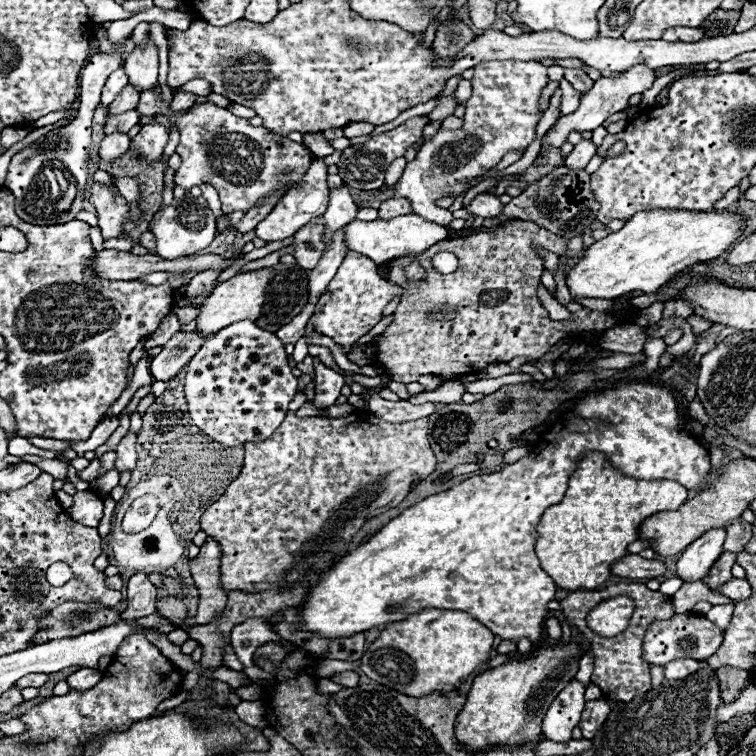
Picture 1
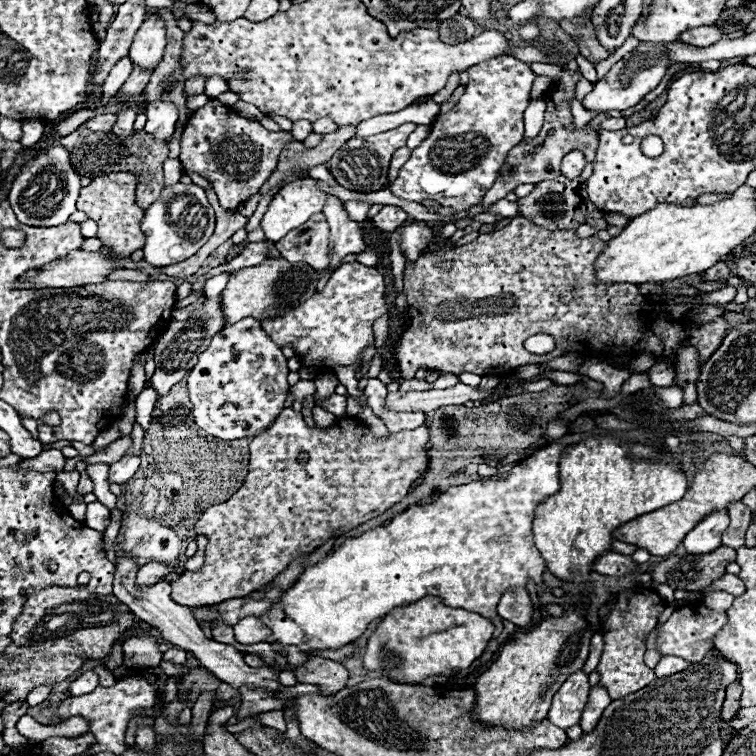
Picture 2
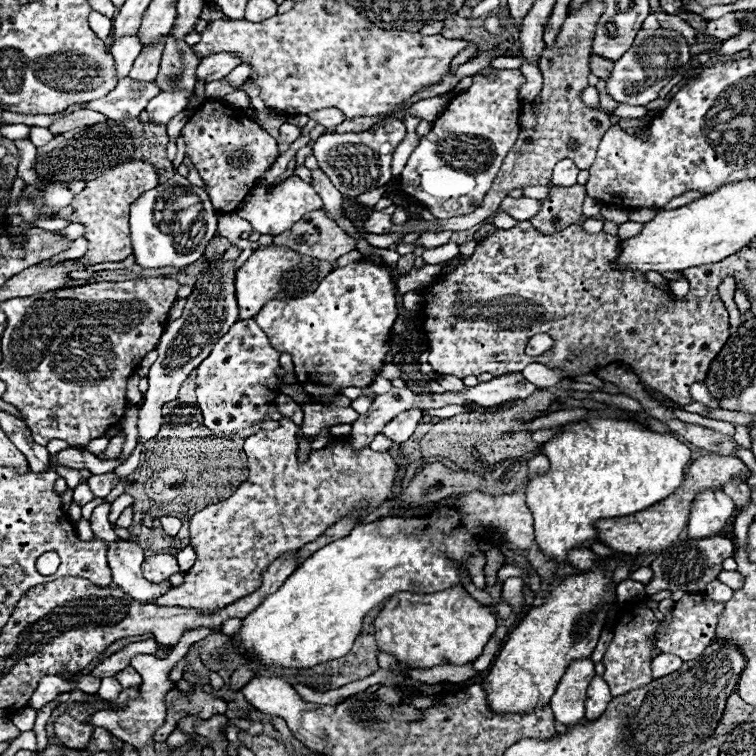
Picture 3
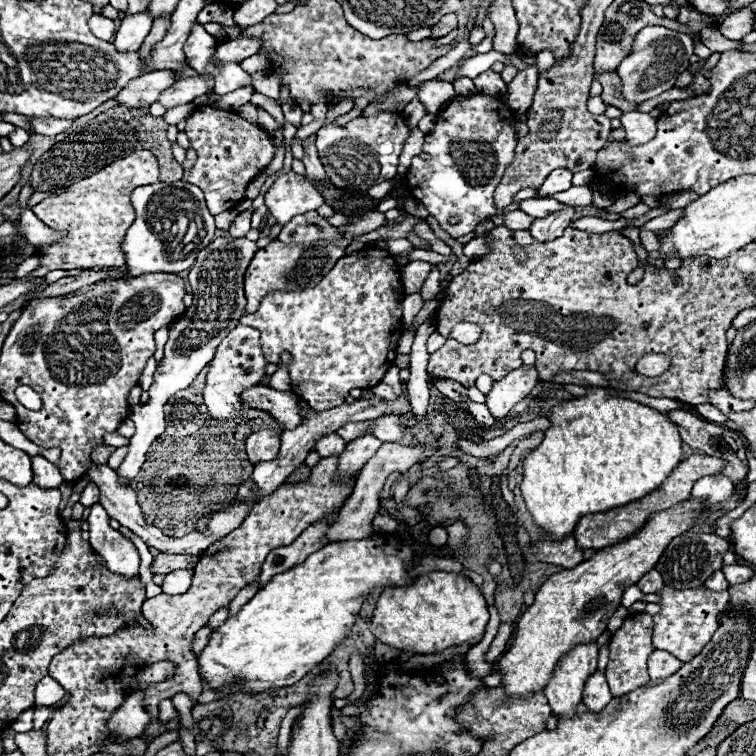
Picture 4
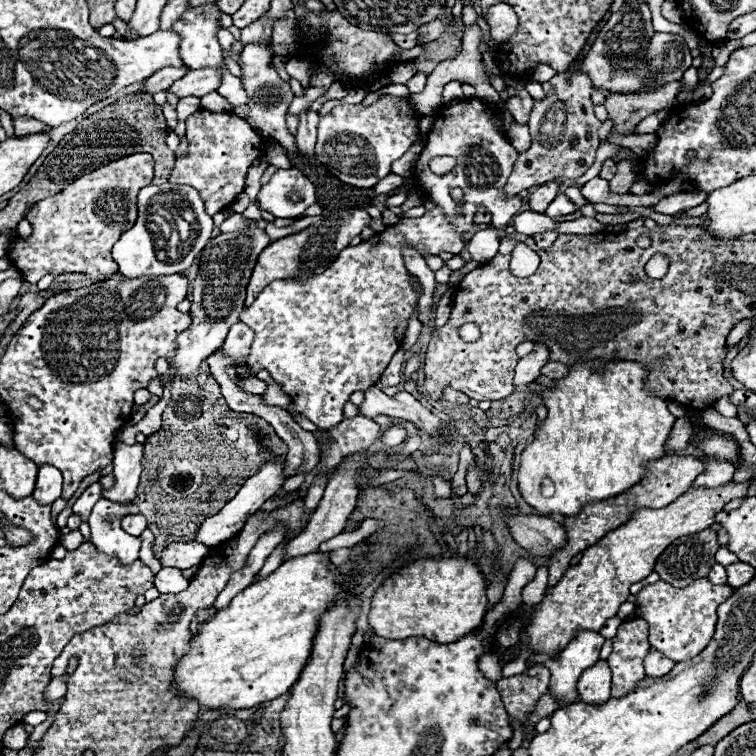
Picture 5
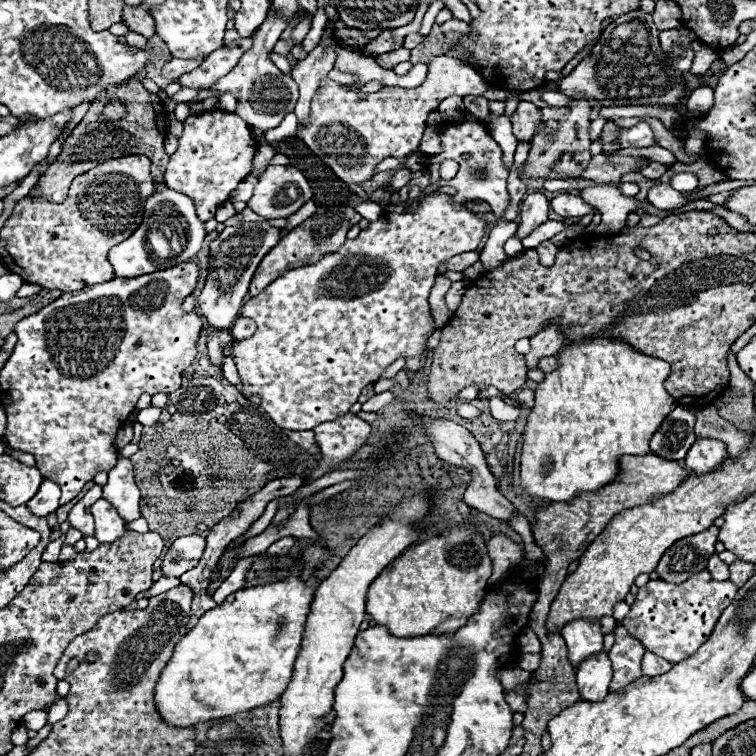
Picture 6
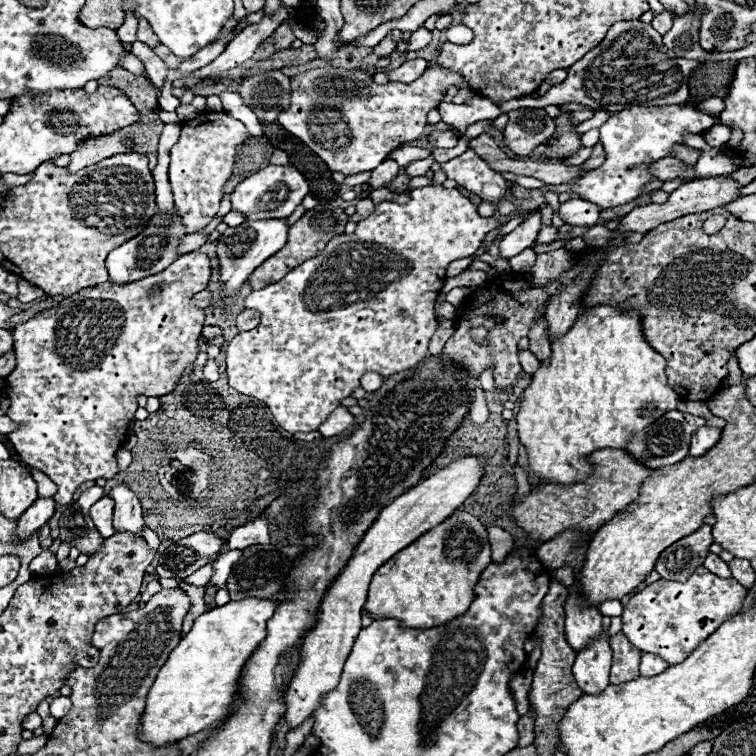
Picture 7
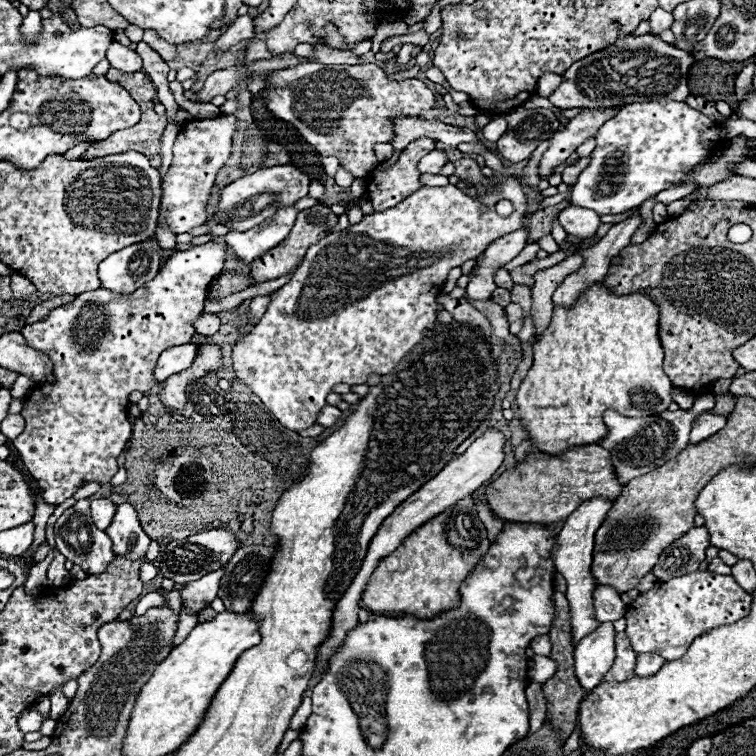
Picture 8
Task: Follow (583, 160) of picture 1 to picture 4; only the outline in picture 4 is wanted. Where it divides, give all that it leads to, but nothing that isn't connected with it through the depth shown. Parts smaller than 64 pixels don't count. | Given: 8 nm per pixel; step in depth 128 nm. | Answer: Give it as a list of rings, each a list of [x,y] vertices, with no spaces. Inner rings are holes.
[[[558,168],[558,170],[554,170],[554,172],[546,178],[546,182],[538,188],[538,198],[546,198],[546,196],[552,196],[552,194],[556,194],[556,192],[564,192],[564,190],[568,190],[570,186],[572,186],[572,174],[570,174],[568,170]]]

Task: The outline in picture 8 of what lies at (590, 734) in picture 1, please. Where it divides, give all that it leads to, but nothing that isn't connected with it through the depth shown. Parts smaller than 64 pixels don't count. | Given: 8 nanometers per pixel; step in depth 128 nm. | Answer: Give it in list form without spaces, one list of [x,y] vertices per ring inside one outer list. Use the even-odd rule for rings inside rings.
[[[604,622],[574,648],[576,676],[586,690],[602,684],[606,670],[614,662],[614,634],[612,622]]]

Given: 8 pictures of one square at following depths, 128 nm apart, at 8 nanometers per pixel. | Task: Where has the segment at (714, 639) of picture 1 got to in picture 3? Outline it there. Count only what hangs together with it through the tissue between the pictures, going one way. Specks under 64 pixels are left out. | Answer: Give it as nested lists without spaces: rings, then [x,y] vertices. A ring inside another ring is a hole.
[[[684,594],[680,600],[674,602],[672,614],[670,614],[670,624],[660,630],[658,634],[658,650],[660,652],[670,652],[680,656],[684,662],[698,658],[716,638],[716,622],[718,616],[722,614],[724,604],[722,602],[712,602],[706,594]]]

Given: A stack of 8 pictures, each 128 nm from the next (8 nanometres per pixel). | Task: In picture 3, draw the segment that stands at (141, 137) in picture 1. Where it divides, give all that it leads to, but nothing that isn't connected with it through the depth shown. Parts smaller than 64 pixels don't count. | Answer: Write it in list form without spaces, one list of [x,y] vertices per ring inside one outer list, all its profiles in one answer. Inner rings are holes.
[[[178,90],[178,92],[160,92],[156,98],[152,98],[146,106],[150,112],[150,120],[156,124],[168,124],[168,120],[182,112],[192,98],[192,92]]]

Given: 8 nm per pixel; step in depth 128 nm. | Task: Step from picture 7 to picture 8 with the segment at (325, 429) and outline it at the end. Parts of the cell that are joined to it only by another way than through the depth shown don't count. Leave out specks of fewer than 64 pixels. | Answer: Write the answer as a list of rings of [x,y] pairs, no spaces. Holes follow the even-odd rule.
[[[326,404],[322,410],[320,410],[320,414],[318,414],[318,424],[322,424],[322,426],[332,426],[332,424],[336,424],[338,420],[340,420],[340,416],[342,416],[342,412],[336,408],[336,406],[330,406],[330,404]]]

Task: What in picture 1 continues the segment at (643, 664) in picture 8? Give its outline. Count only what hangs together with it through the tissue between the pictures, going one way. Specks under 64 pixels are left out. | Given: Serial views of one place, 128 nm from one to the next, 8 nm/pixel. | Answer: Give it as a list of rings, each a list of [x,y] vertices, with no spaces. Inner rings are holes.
[[[678,658],[678,660],[672,660],[664,666],[664,678],[666,680],[678,680],[678,678],[686,678],[690,674],[694,674],[694,670],[700,668],[700,662],[698,660],[692,660],[692,658]]]

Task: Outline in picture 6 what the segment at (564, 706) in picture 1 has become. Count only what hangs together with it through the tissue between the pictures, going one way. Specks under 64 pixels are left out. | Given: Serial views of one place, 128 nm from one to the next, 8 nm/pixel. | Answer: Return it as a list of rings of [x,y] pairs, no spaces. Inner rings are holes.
[[[574,620],[562,628],[562,636],[568,646],[570,664],[576,668],[582,660],[602,650],[602,630],[600,620]]]

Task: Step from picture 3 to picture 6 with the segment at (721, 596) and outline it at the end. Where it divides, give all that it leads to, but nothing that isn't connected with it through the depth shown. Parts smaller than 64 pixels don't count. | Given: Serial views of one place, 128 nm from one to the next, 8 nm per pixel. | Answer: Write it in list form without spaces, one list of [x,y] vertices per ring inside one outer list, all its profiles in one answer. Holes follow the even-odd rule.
[[[716,554],[708,560],[708,570],[710,570],[710,574],[714,576],[714,580],[728,580],[728,576],[730,576],[728,564],[722,562]]]

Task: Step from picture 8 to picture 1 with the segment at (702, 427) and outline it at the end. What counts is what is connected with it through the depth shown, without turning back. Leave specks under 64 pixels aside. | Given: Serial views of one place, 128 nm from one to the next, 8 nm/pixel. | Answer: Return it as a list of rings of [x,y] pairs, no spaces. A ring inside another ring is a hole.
[[[714,528],[714,530],[708,530],[706,534],[702,534],[700,538],[696,538],[690,546],[686,546],[686,550],[682,552],[682,556],[678,558],[678,564],[676,564],[678,578],[682,578],[684,582],[696,582],[696,580],[704,578],[708,574],[708,570],[712,568],[712,564],[722,554],[724,538],[726,538],[726,530]]]

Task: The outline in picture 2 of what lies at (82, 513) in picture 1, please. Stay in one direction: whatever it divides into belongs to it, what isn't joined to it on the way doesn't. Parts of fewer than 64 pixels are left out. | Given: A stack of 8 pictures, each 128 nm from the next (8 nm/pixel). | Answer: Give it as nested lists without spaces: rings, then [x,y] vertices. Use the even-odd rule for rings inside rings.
[[[92,502],[88,504],[88,510],[86,510],[86,526],[92,528],[92,530],[98,530],[98,532],[104,532],[110,524],[110,510],[100,504],[100,502]]]

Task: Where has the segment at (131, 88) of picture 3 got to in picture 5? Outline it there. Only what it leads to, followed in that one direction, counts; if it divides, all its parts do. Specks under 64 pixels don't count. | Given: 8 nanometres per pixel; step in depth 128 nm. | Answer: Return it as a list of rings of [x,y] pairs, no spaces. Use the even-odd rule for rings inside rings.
[[[166,66],[158,72],[154,72],[148,80],[146,80],[146,86],[142,88],[142,92],[148,92],[148,94],[154,94],[158,90],[168,90],[178,78],[182,78],[190,68],[188,66],[182,66],[182,68],[174,68],[174,66]]]

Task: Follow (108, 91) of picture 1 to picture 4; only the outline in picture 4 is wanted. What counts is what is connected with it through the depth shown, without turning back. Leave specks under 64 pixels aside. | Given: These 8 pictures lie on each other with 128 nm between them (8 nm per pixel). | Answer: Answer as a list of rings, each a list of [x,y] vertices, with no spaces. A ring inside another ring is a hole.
[[[142,10],[138,14],[126,14],[122,18],[122,24],[116,32],[116,38],[114,38],[114,46],[120,50],[120,52],[134,52],[142,46],[146,34],[150,32],[152,28],[152,22],[154,18],[150,16],[148,10]]]

